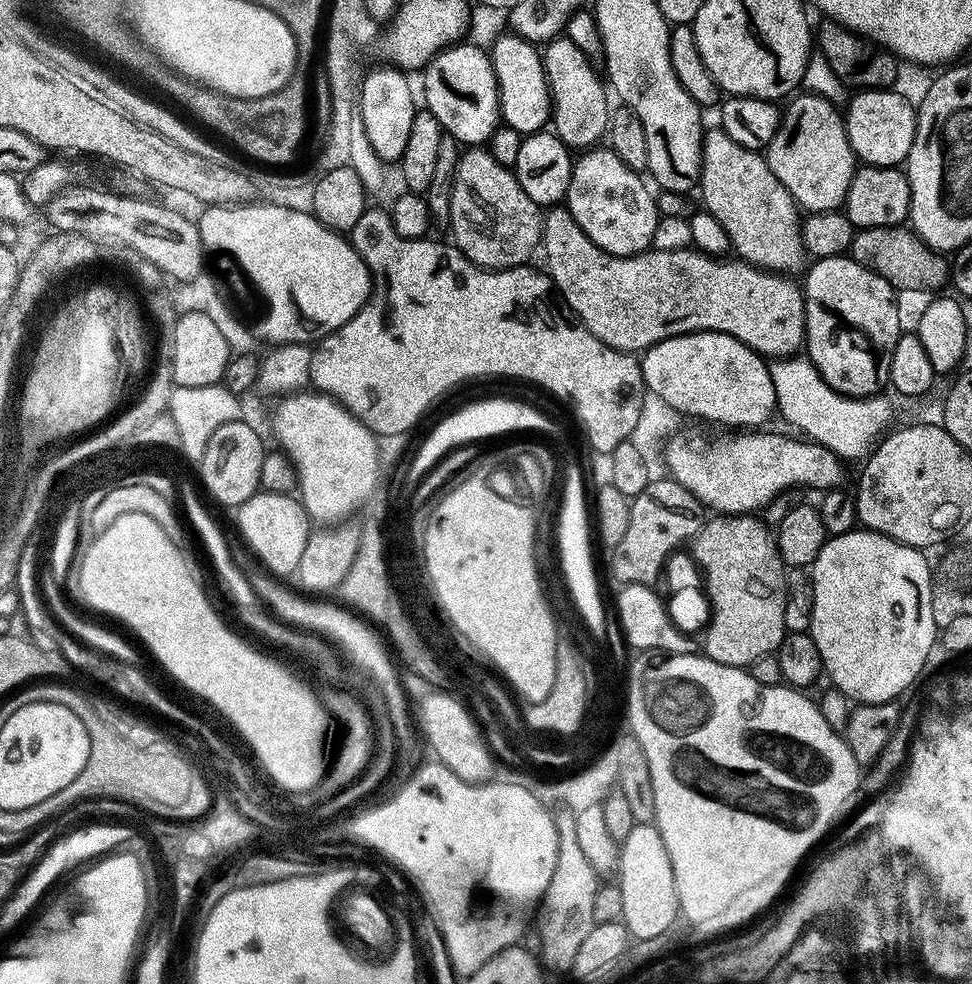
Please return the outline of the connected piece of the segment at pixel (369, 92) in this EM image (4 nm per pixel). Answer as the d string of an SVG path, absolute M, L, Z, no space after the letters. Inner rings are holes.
M388 64L370 71L358 88L358 116L365 128L368 142L385 163L399 161L410 140L410 130L416 111L412 88L401 69Z

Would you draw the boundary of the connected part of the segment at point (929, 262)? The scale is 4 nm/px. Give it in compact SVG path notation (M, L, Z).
M905 225L859 229L850 244L848 254L864 269L885 278L888 284L898 292L902 290L934 290L933 292L936 292L944 284L946 286L950 278L950 266L947 259L922 243L915 232Z

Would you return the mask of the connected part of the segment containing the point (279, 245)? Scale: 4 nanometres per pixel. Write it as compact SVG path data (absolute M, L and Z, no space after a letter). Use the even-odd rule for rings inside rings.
M241 202L205 207L198 221L201 242L212 254L219 248L236 252L236 256L240 256L240 264L244 264L244 268L256 276L257 284L260 284L272 304L268 320L254 324L255 335L261 341L269 340L268 344L272 346L319 342L334 330L346 326L346 322L358 314L358 310L372 295L374 277L351 243L341 233L332 231L317 220L311 211L299 212L296 208L283 208L280 204L260 203Z

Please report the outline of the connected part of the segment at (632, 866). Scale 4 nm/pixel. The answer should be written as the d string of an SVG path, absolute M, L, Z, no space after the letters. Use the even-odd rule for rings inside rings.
M655 823L636 824L630 834L620 844L620 867L618 869L618 885L622 892L622 922L628 927L629 937L636 940L658 938L658 934L669 931L673 927L676 916L681 915L680 899L674 878L674 866L670 862L670 854L666 854L666 842L662 842L662 834Z

